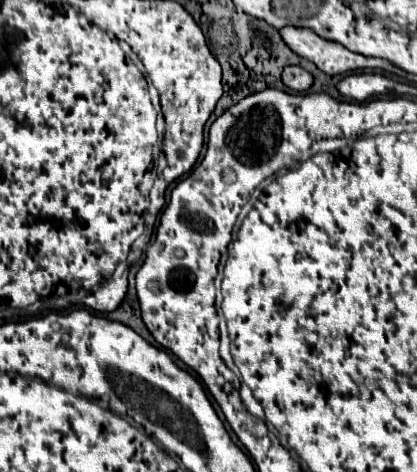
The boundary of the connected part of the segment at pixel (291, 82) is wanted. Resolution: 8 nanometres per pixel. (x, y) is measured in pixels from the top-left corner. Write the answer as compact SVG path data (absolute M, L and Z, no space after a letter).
M286 67L282 71L282 83L294 91L308 91L312 81L312 75L302 67Z

